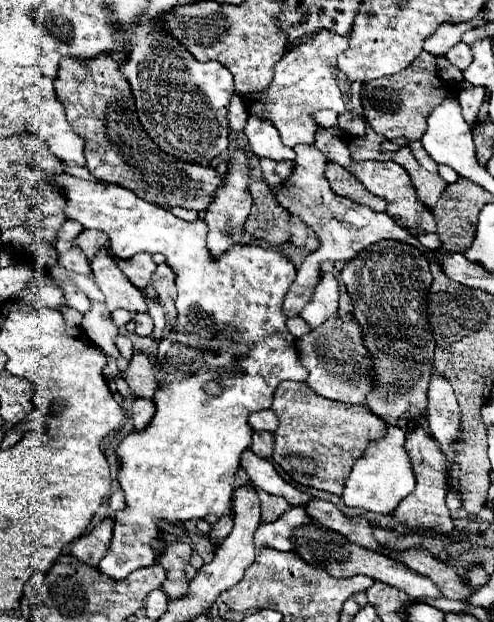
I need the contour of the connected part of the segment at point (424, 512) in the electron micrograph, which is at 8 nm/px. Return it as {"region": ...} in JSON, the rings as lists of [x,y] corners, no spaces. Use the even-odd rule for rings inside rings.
{"region":[[[415,425],[415,429],[411,429],[407,433],[405,447],[411,457],[417,485],[415,485],[415,491],[397,505],[395,517],[413,529],[433,529],[433,531],[441,531],[441,533],[451,533],[453,519],[445,505],[447,493],[451,489],[451,485],[449,485],[451,473],[447,473],[447,461],[443,461],[443,453],[439,453],[439,445],[435,445],[435,439],[431,437],[431,433],[427,431],[425,425]]]}

